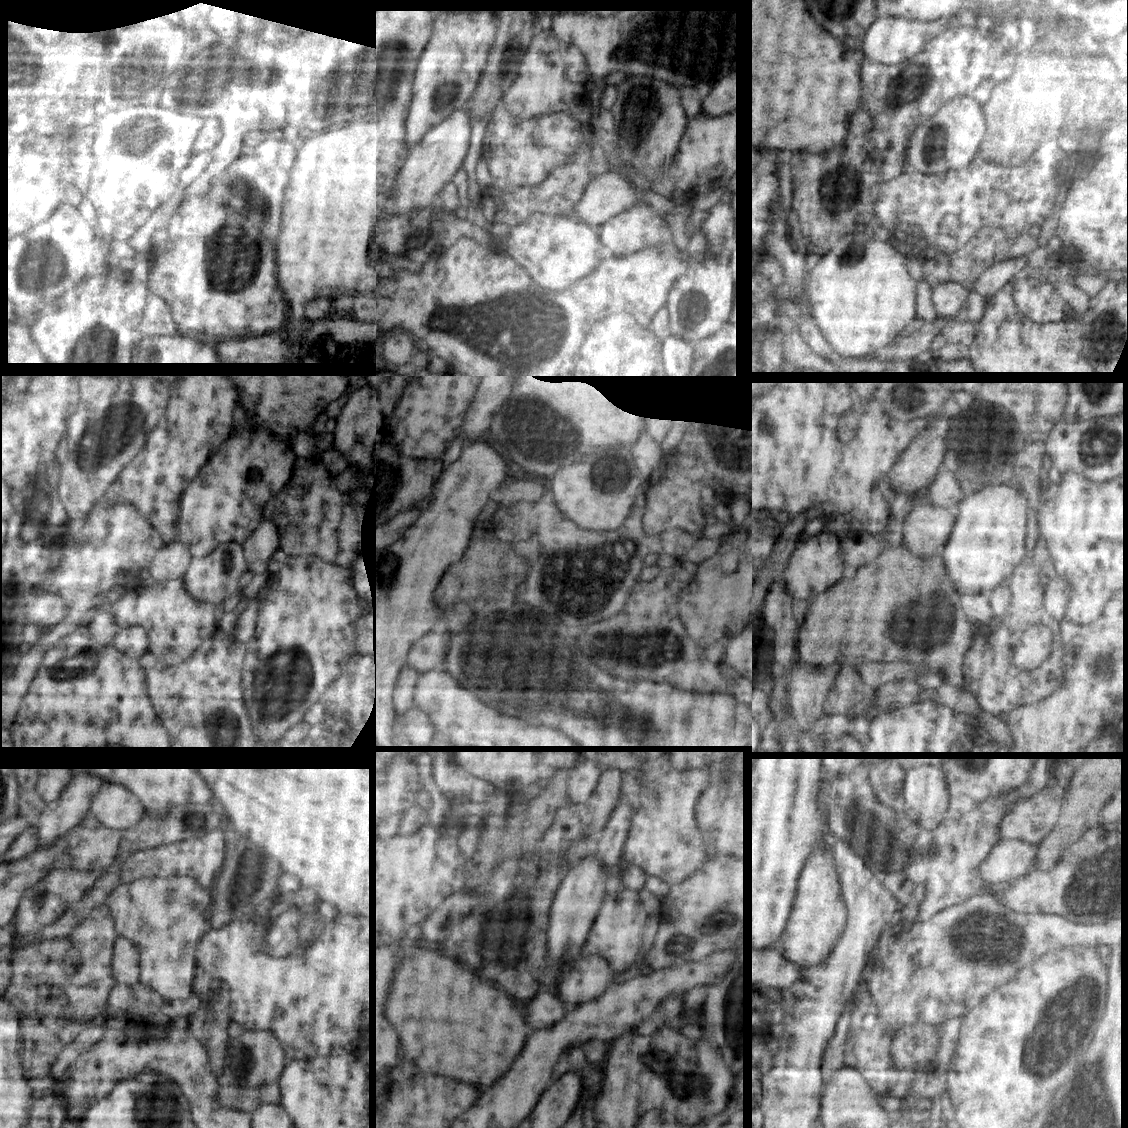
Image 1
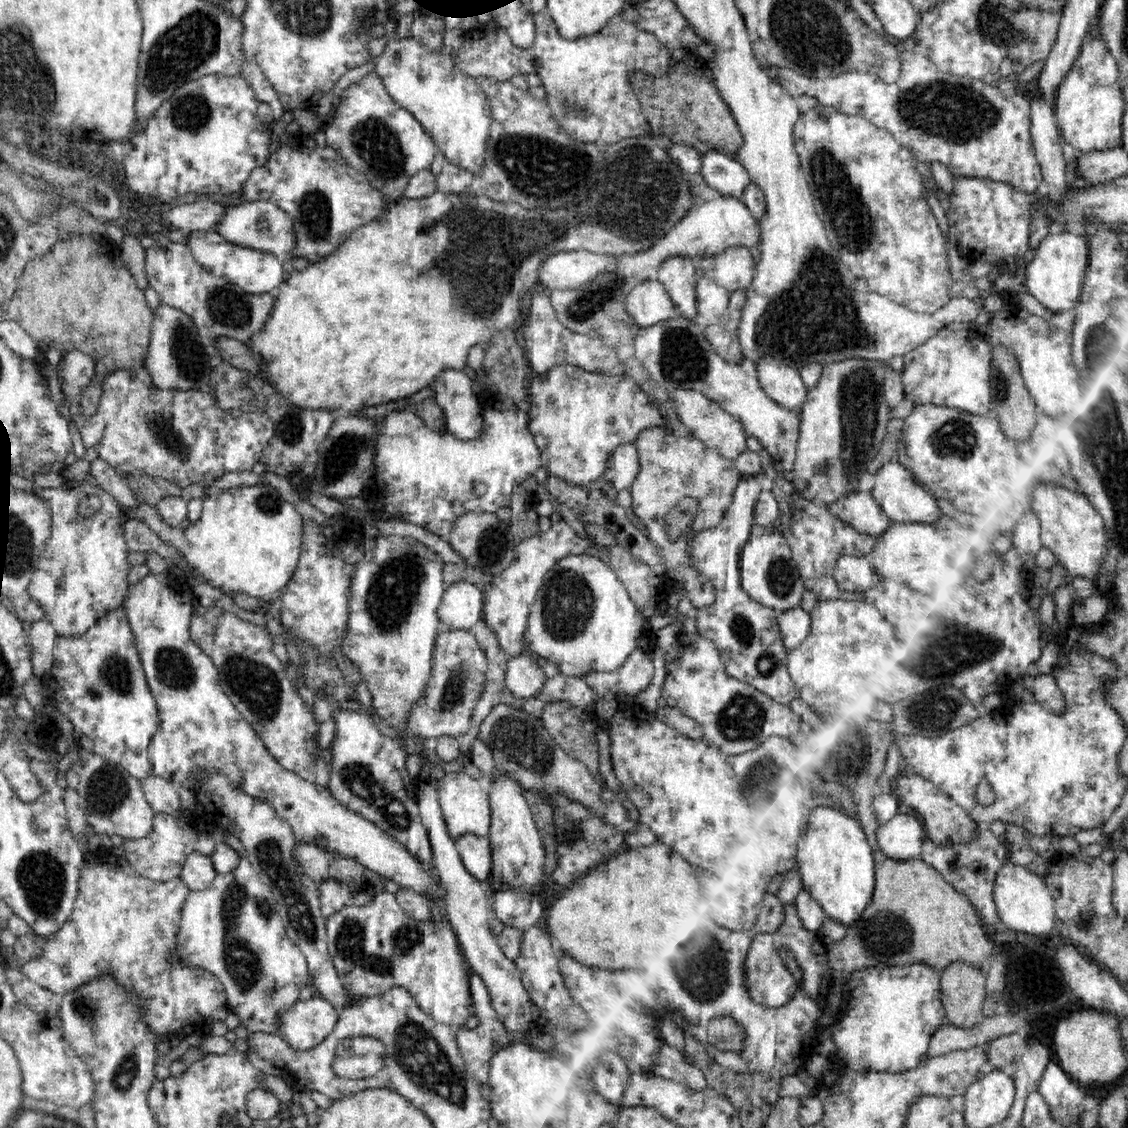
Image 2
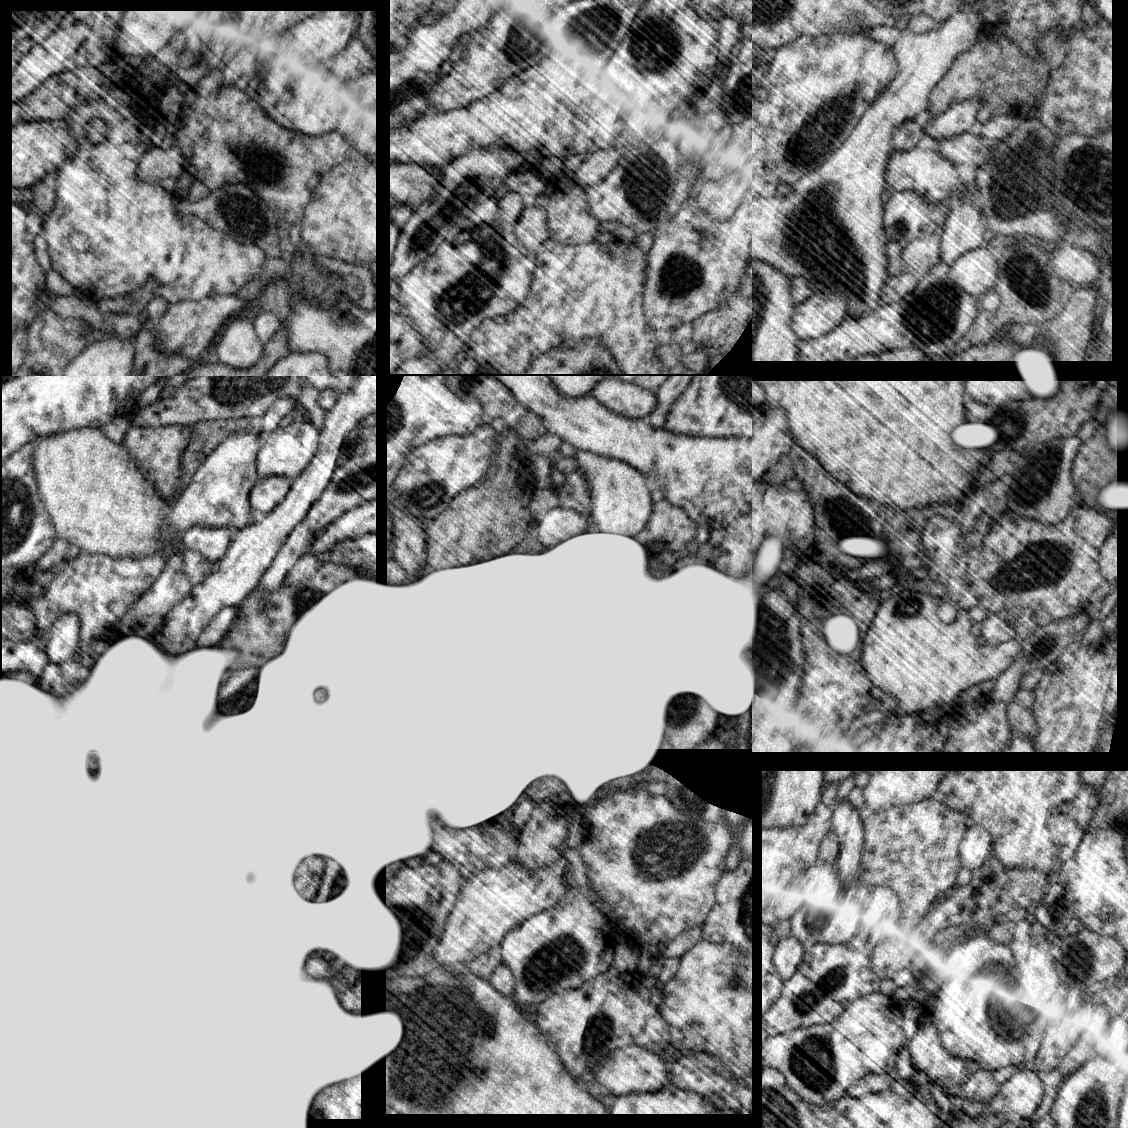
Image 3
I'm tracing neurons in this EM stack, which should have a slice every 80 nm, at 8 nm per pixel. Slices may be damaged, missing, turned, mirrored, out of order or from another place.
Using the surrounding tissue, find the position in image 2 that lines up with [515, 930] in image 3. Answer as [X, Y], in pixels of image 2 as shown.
[428, 130]

